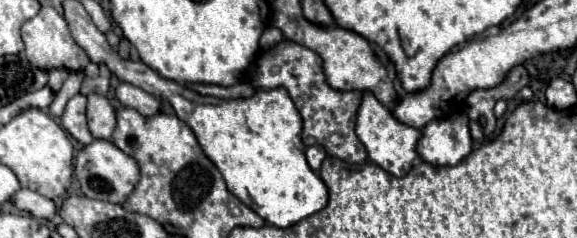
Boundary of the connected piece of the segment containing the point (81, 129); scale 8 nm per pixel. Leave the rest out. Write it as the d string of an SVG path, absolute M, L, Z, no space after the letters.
M76 94L68 100L62 120L64 120L62 122L64 130L68 130L80 144L86 146L88 142L94 140L86 124L86 96L84 94Z

